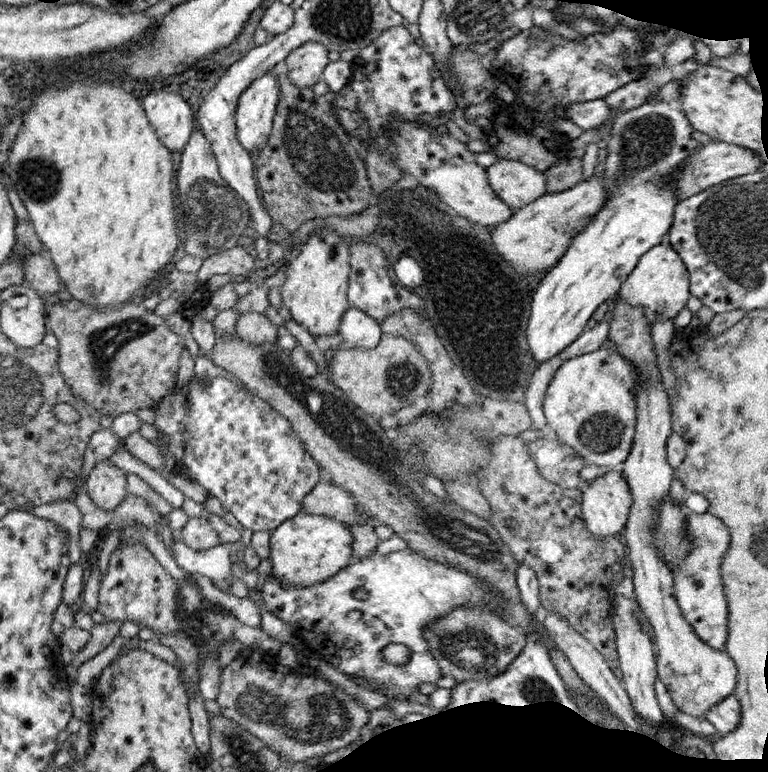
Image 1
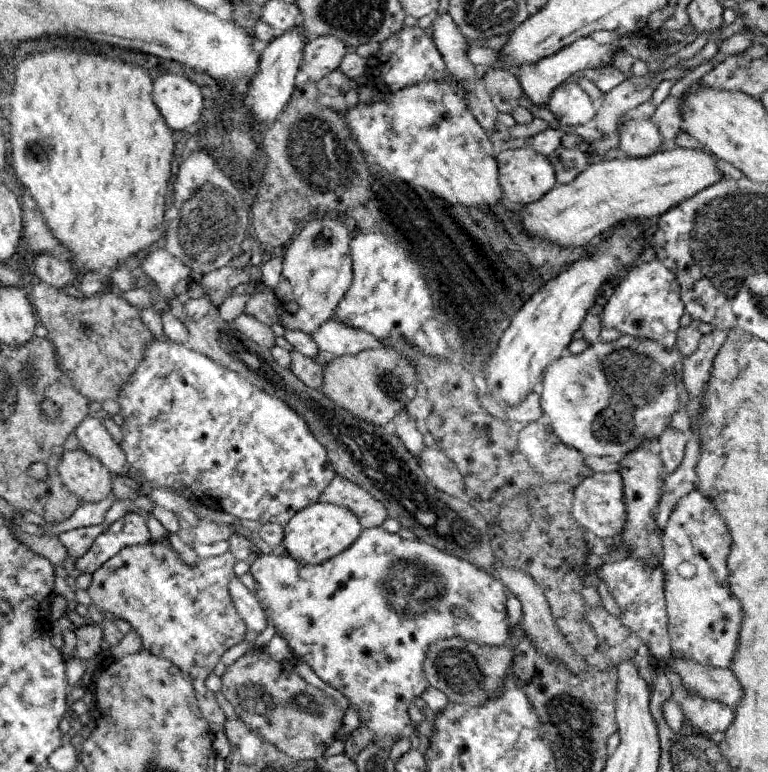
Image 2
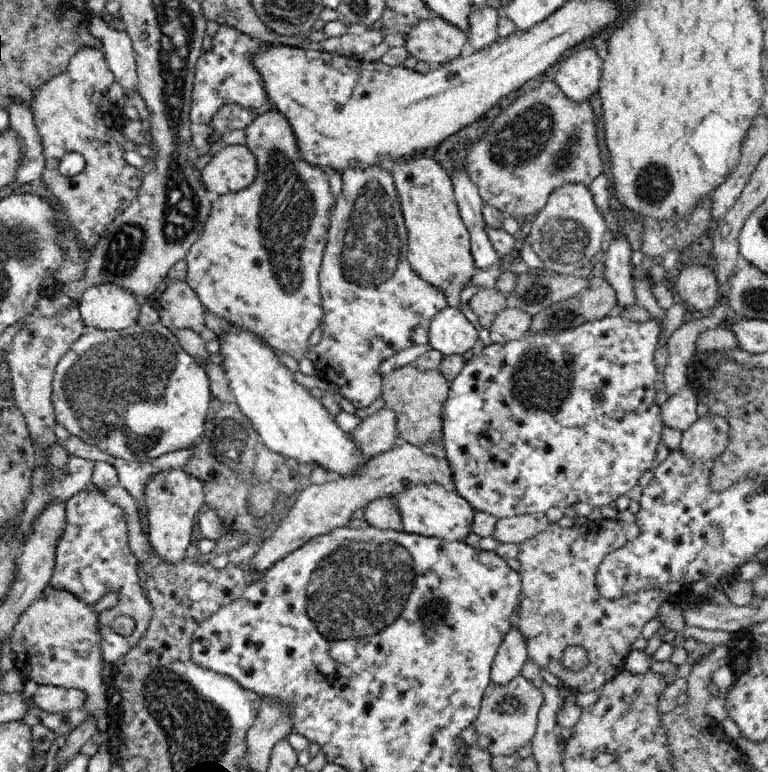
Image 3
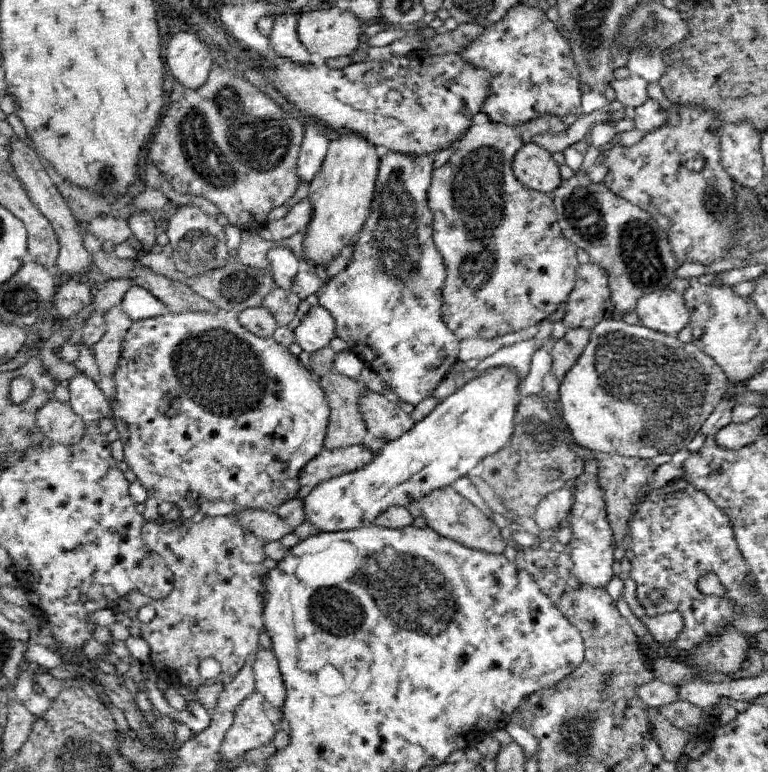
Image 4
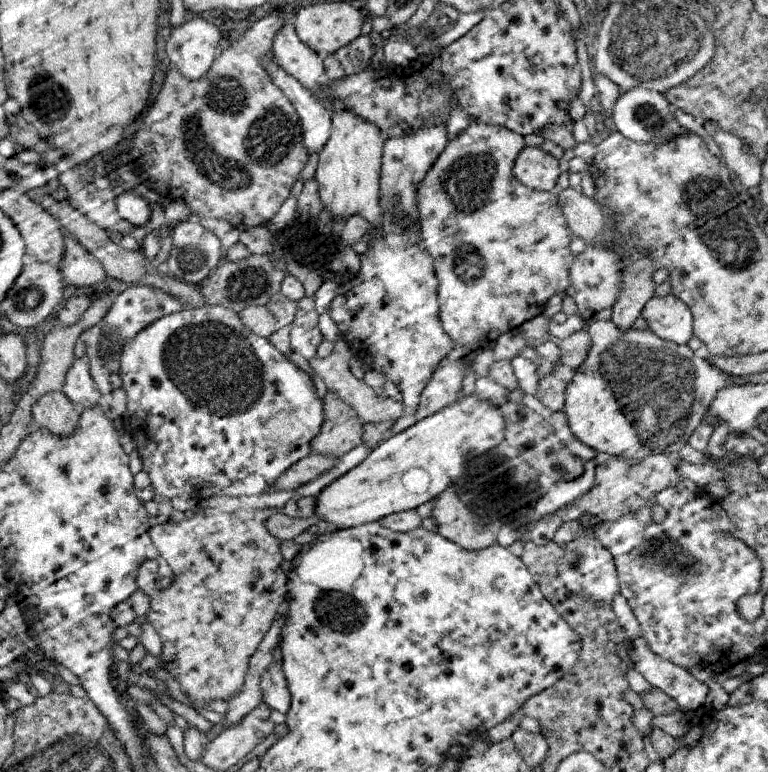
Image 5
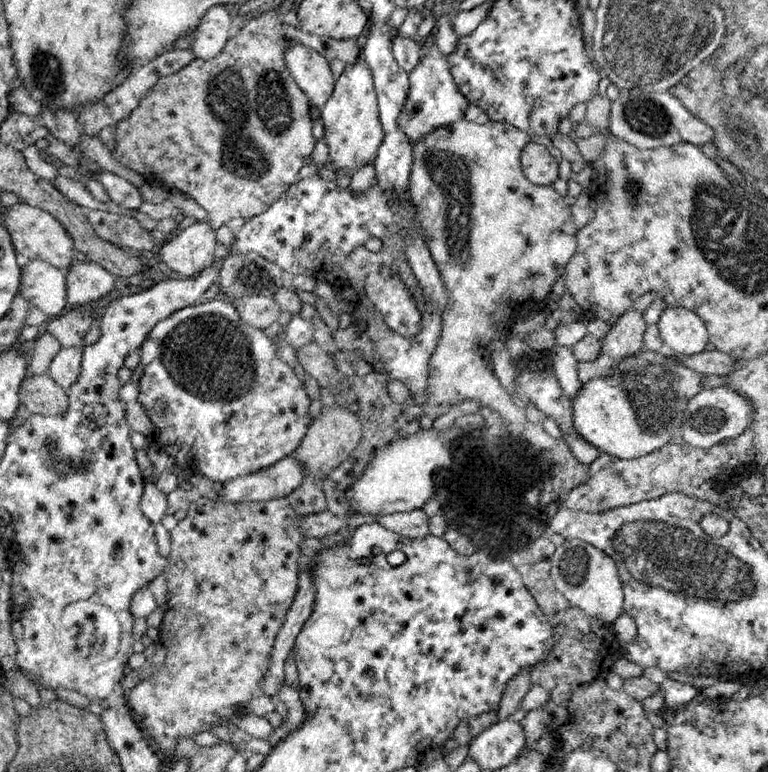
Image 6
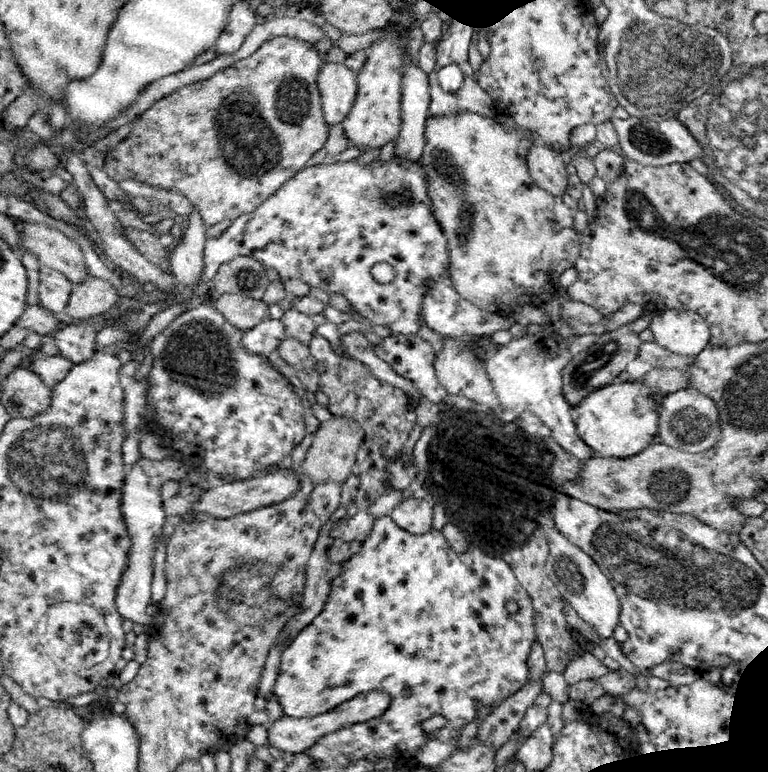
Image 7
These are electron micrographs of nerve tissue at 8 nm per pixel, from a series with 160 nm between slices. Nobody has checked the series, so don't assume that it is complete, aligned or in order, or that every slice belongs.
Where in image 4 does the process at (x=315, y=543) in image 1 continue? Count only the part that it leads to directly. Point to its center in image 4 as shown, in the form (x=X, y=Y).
(x=478, y=420)

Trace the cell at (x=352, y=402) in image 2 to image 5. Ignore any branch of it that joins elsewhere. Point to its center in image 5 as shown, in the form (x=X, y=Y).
(x=343, y=430)

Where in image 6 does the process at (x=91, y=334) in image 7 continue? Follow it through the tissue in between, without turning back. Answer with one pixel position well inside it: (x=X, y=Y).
(x=69, y=329)

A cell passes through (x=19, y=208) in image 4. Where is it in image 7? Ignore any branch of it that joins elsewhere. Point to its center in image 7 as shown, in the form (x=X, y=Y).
(x=55, y=251)

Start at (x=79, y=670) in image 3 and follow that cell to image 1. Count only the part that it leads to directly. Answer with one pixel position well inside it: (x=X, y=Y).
(x=698, y=582)

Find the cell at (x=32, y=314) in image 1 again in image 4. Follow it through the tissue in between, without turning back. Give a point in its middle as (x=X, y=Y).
(x=8, y=340)

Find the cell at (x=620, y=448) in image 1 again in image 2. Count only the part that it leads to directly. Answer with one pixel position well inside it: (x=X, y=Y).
(x=604, y=403)

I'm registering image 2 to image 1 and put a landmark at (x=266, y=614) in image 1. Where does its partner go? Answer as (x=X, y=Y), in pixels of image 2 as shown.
(x=273, y=608)

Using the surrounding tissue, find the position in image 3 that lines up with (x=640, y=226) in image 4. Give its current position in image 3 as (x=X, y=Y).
(x=127, y=226)

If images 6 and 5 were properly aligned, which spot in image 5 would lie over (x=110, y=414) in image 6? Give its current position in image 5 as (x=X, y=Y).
(x=108, y=416)

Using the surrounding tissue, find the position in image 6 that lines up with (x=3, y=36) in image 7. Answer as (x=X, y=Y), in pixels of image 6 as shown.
(x=14, y=14)

